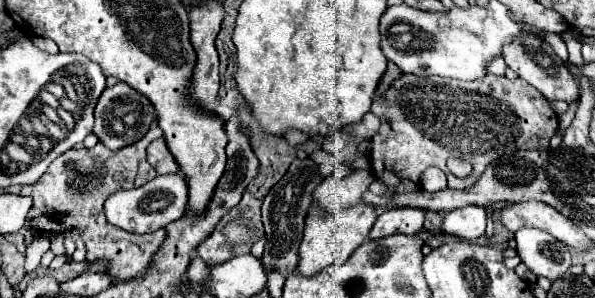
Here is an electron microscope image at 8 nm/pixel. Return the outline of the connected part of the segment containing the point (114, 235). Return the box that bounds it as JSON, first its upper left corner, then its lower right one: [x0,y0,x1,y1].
[21,122,163,280]

